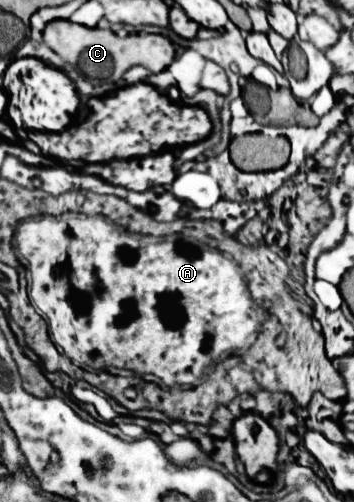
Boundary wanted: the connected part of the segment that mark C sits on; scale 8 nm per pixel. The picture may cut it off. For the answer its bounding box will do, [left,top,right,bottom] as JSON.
[43,20,175,82]

